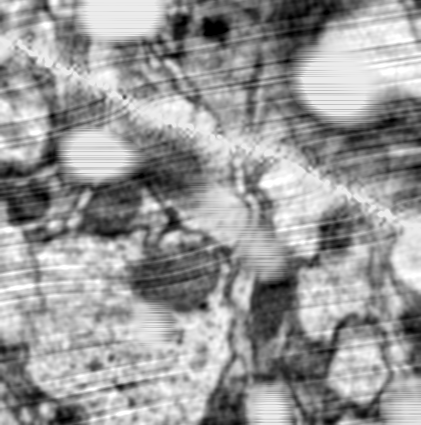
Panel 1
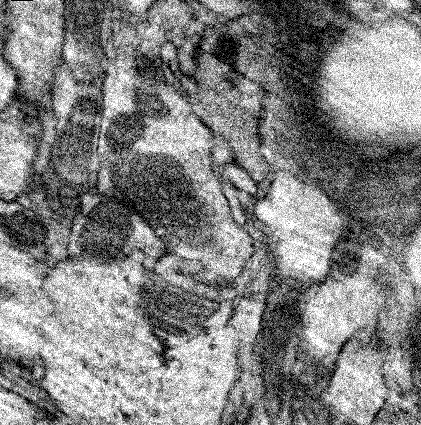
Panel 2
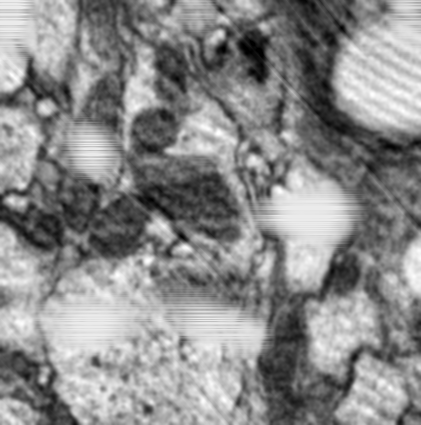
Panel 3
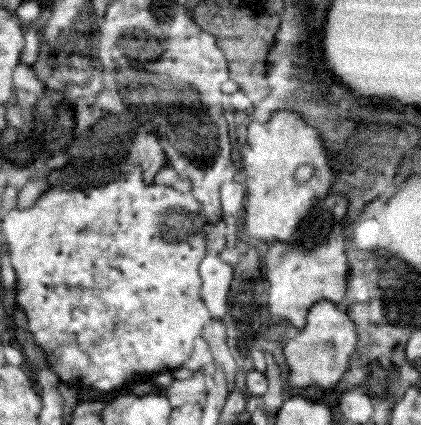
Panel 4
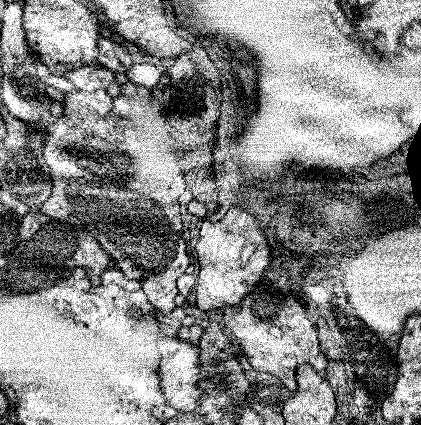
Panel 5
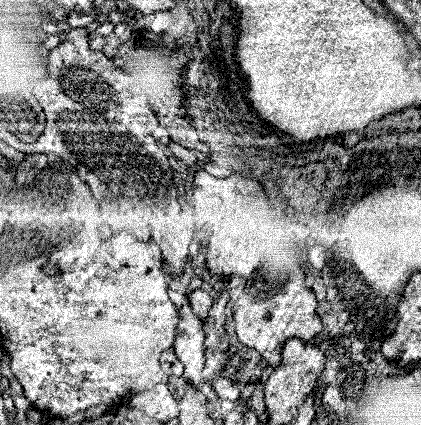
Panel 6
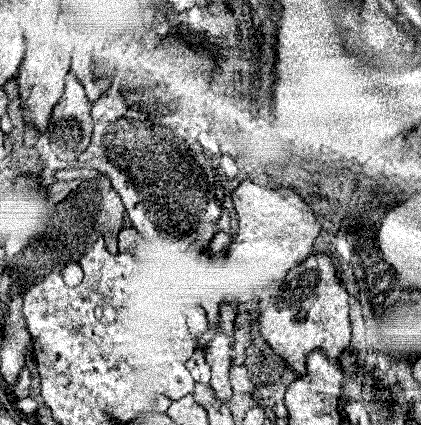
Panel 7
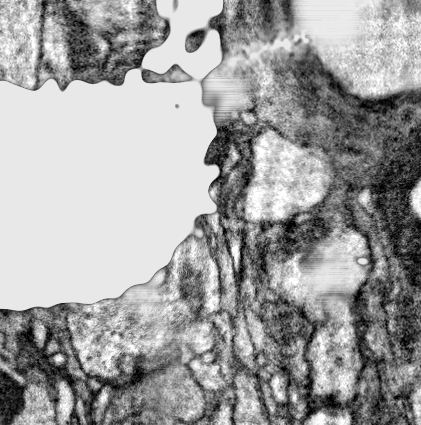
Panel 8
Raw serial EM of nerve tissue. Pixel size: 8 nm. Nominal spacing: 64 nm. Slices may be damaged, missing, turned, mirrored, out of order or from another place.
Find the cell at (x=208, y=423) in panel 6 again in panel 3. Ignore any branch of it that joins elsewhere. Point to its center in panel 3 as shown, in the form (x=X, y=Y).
(x=252, y=399)

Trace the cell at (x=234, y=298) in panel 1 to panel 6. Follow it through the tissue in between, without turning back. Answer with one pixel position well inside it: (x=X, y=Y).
(x=190, y=347)

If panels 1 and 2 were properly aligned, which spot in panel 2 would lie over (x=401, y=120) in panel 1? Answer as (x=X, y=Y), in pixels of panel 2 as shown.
(x=408, y=152)

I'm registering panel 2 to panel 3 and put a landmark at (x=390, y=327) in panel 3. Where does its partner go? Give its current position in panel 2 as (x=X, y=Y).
(x=380, y=319)

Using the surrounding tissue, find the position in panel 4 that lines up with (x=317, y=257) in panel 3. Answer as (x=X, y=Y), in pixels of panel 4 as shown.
(x=290, y=200)

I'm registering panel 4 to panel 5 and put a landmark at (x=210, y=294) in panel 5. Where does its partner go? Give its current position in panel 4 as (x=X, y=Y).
(x=253, y=221)

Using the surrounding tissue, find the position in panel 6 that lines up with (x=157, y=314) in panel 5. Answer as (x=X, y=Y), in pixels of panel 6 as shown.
(x=173, y=266)

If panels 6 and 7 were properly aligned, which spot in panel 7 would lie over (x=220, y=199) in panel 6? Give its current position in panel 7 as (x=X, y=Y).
(x=264, y=205)

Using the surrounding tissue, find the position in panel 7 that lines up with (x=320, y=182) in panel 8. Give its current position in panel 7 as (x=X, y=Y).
(x=302, y=233)

